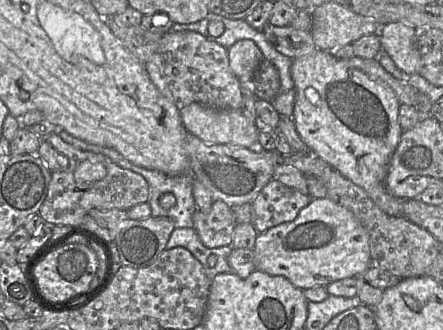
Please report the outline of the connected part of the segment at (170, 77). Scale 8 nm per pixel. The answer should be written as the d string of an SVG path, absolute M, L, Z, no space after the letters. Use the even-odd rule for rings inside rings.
M193 31L165 33L145 68L152 83L176 107L197 102L217 110L241 110L240 81L229 66L228 50Z

